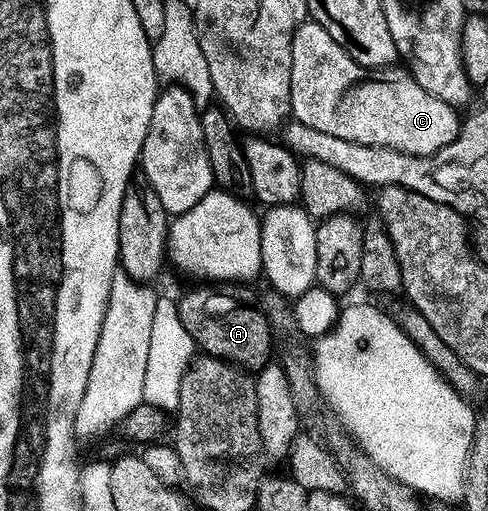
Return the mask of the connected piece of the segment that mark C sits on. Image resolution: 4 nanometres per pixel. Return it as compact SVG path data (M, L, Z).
M304 21L299 25L297 42L291 49L291 78L290 114L296 120L310 123L349 142L429 156L453 142L462 125L458 108L423 89L404 66L392 65L381 72L368 73L337 45L337 41L333 41L333 37L329 37L321 24L314 21Z

